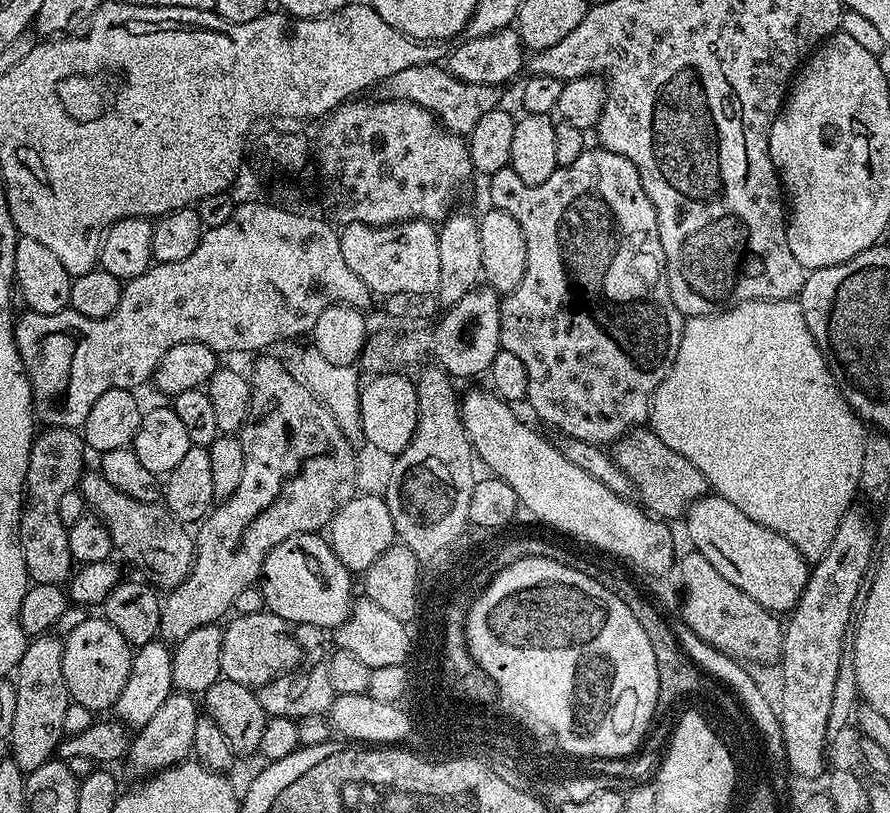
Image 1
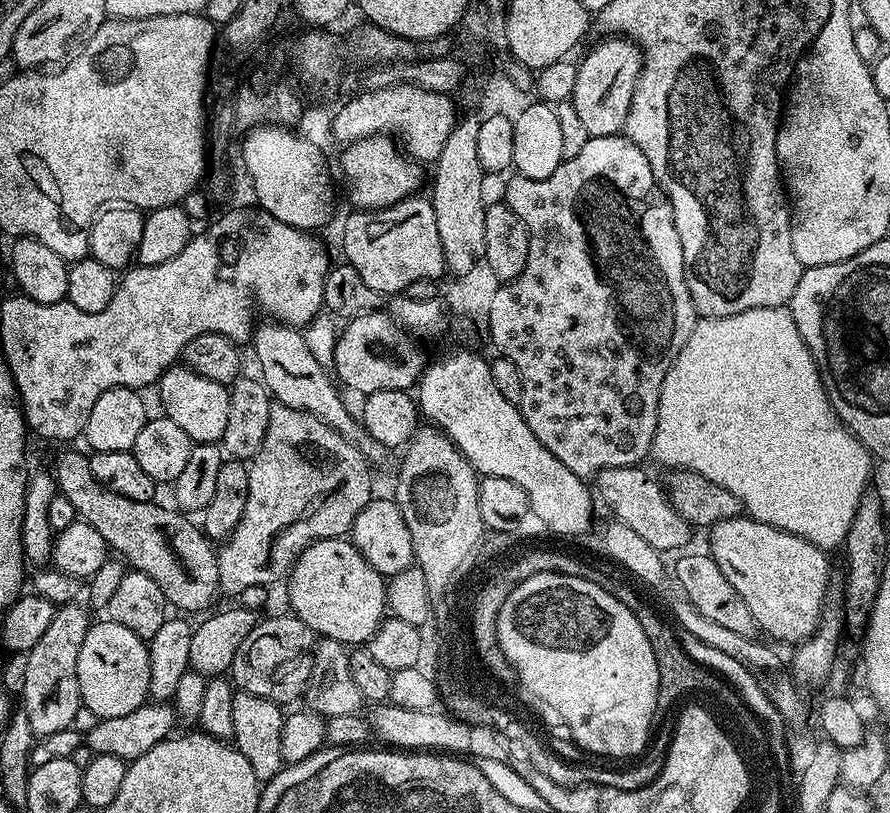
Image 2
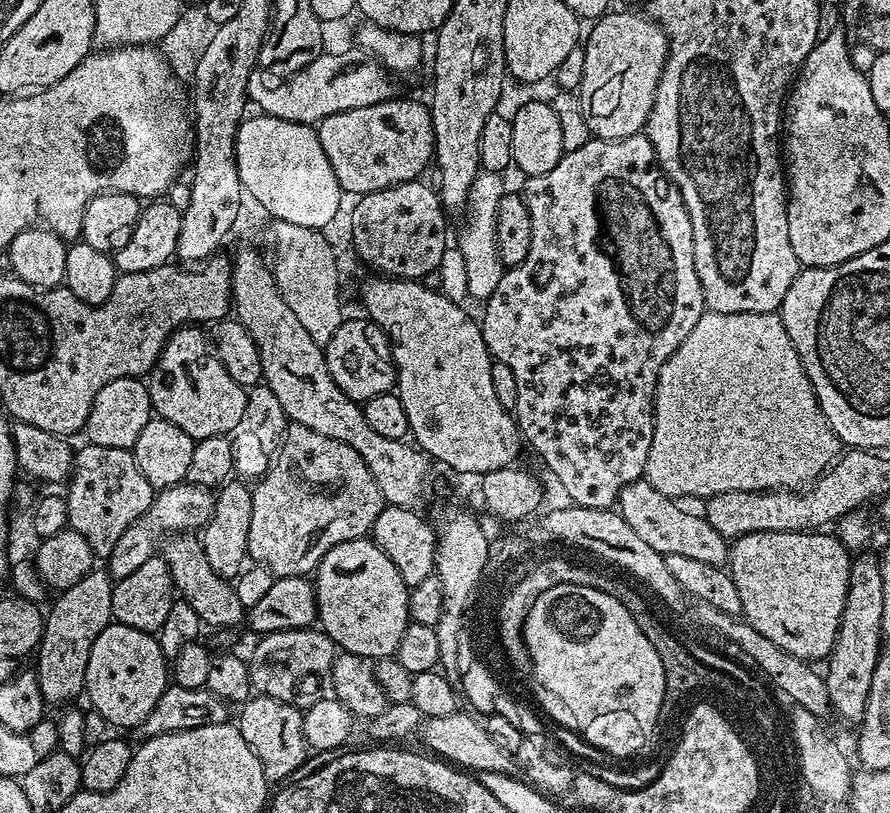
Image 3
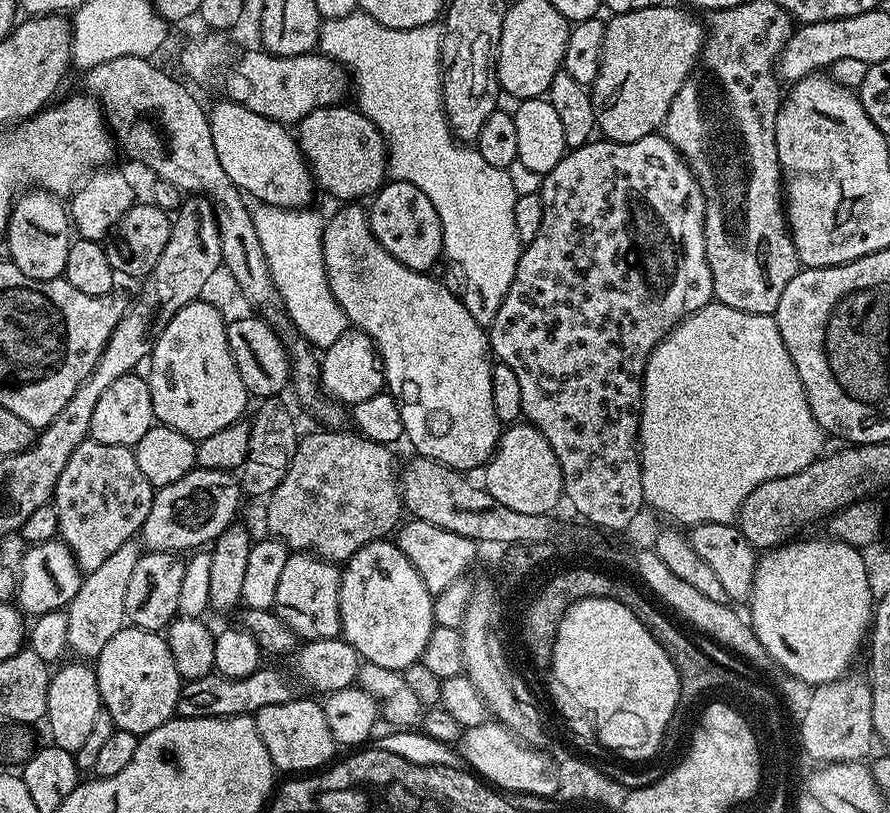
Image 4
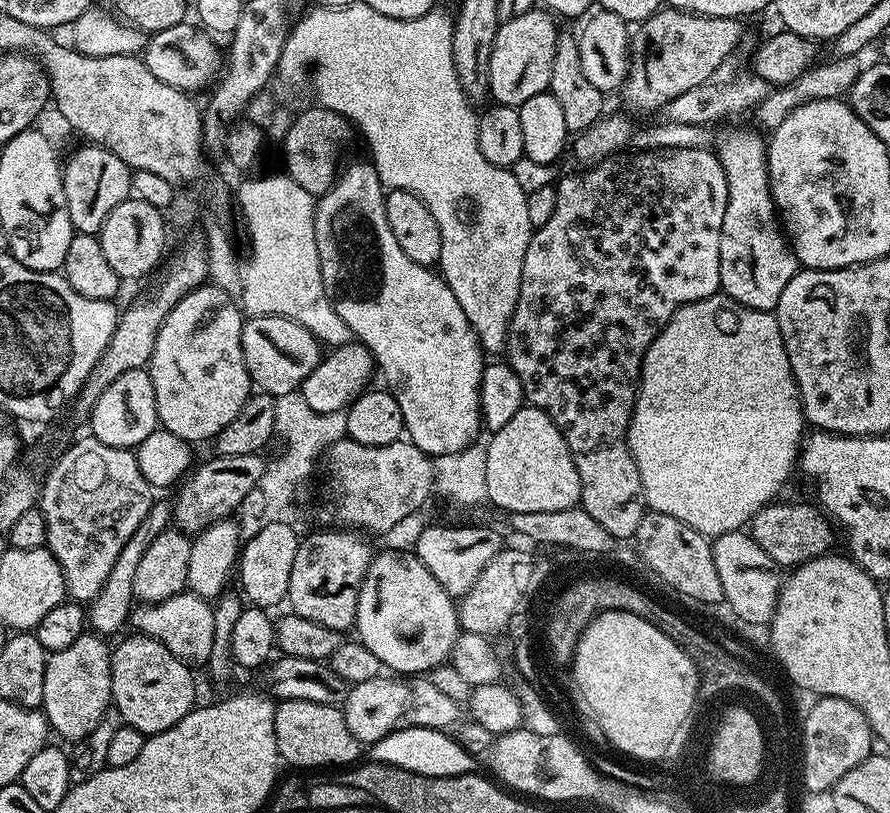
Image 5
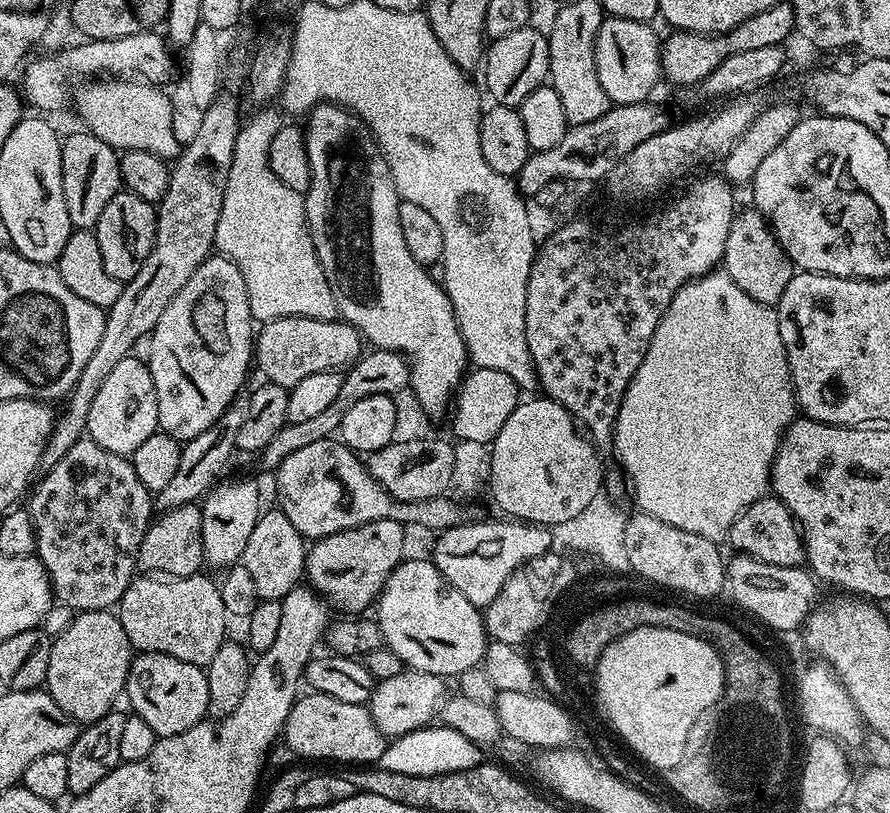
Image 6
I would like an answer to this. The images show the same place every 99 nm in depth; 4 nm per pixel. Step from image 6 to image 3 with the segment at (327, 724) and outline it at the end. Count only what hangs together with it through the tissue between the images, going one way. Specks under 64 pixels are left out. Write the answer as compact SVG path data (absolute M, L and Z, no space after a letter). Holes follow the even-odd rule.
M253 694L239 705L238 712L238 727L242 738L246 738L250 750L258 754L258 762L262 762L266 778L270 782L284 782L291 778L310 756L310 749L304 737L303 711L278 698Z

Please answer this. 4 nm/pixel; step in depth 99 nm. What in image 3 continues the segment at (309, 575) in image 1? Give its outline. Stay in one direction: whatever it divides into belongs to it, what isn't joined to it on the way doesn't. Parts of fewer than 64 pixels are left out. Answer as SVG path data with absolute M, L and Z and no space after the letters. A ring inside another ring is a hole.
M351 540L334 546L316 567L314 587L319 627L334 641L337 649L367 657L372 662L384 656L395 657L410 623L410 585L375 540Z

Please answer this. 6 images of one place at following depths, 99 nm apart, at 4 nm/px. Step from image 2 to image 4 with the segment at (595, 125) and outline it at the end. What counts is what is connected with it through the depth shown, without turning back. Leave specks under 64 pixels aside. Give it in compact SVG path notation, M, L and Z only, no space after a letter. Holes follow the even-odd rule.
M662 2L646 10L617 12L611 17L612 21L609 19L605 23L600 69L595 82L590 86L596 126L603 139L619 144L638 142L638 138L653 135L663 129L670 102L674 102L678 90L682 90L692 75L692 69L697 67L706 39L705 25L701 21L699 24L692 17L695 15L691 11L681 8L671 8L668 2Z

